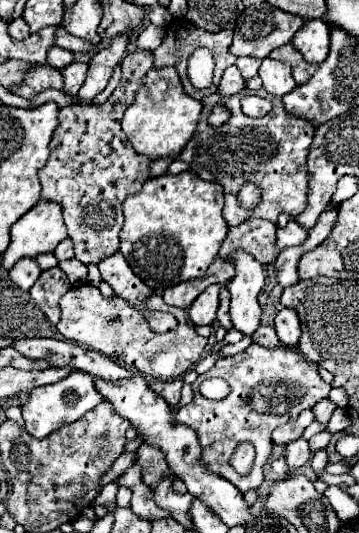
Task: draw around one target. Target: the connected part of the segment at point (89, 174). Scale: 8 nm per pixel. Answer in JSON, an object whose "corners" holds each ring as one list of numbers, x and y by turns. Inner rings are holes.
{"corners":[[134,51,122,61,122,79,102,105,70,105,60,109,58,127,50,141,48,163,38,171,42,199,60,203,68,237,74,243,76,259,84,265,118,251,118,235,122,229,122,203,128,195,136,195,148,179,148,157,140,157,120,127,124,111,136,99,136,91,144,85,146,73,152,69,150,51]]}

